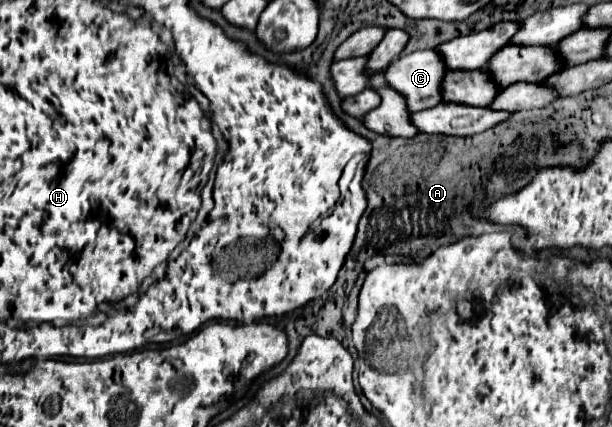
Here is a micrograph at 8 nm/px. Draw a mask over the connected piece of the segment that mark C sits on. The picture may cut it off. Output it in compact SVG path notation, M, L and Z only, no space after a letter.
M421 50L421 52L409 54L409 56L401 56L383 70L387 84L395 92L405 96L409 112L427 110L441 102L441 78L445 76L445 72L447 72L447 68L443 64L443 58L435 50Z

